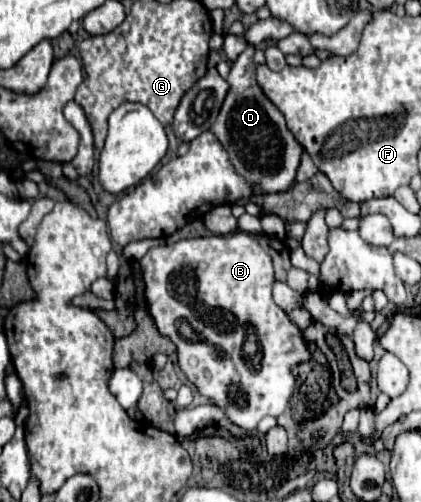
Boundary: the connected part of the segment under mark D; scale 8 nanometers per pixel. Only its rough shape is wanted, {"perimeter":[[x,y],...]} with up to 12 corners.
{"perimeter":[[232,64],[212,132],[254,194],[296,184],[304,146],[256,84]]}

